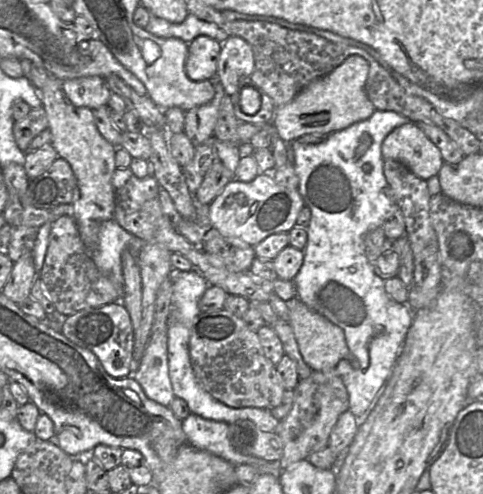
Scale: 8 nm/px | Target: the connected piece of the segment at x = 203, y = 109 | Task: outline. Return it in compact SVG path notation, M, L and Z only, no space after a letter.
M217 76L208 80L212 82L215 88L215 95L212 100L207 104L186 111L184 115L183 132L185 132L194 147L214 136L220 103L225 95L224 87Z

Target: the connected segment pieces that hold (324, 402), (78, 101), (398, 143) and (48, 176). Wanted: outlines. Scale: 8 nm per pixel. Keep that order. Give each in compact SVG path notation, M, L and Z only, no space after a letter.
M335 369L313 371L305 379L300 379L294 389L292 409L277 425L277 433L283 441L283 455L279 460L282 470L306 459L310 454L329 445L330 434L340 415L349 410L348 390Z
M100 76L65 80L63 90L74 106L87 107L91 110L107 106L111 95L105 79Z
M414 122L392 130L382 143L382 157L398 161L421 179L439 173L444 161L440 150Z
M58 157L43 174L29 181L26 196L30 205L48 211L62 204L73 205L79 187L70 164Z

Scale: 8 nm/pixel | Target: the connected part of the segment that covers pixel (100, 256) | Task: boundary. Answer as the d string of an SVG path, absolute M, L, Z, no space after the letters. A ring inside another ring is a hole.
M114 219L106 221L99 232L98 247L91 252L93 261L101 273L108 276L114 284L123 284L121 256L125 249L140 253L142 239L124 230Z

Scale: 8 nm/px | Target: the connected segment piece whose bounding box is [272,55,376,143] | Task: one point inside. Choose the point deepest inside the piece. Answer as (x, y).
(337, 100)

